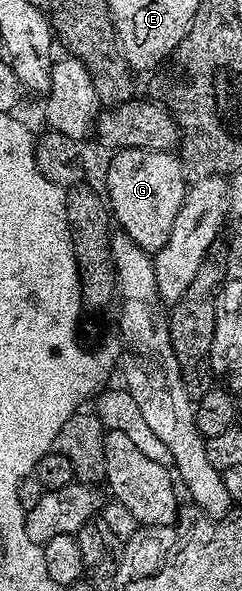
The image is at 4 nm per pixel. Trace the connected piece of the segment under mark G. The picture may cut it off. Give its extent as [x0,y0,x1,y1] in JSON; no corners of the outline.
[104,147,190,253]

